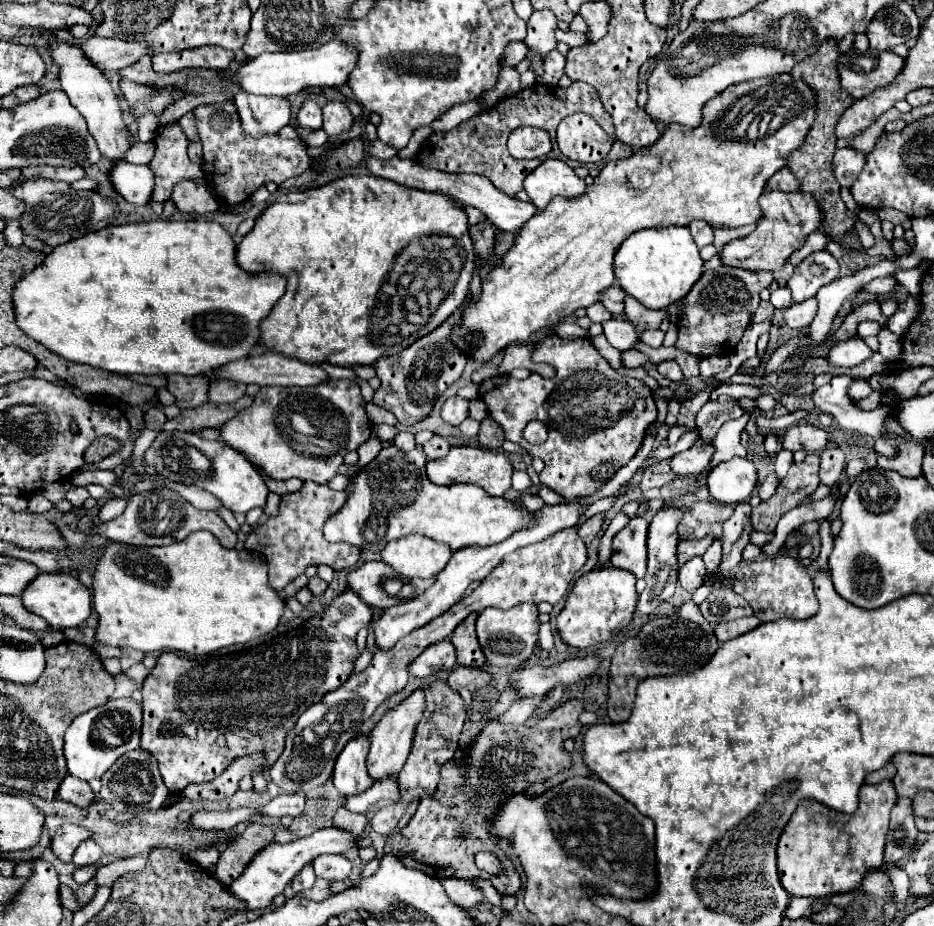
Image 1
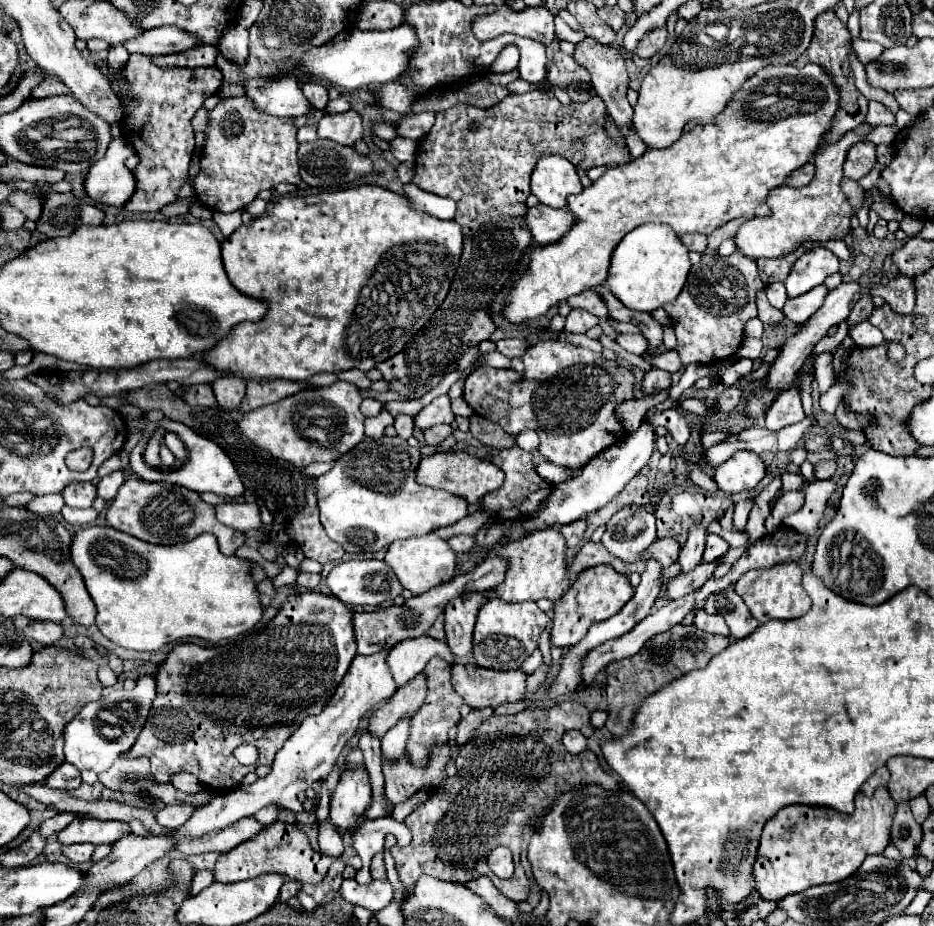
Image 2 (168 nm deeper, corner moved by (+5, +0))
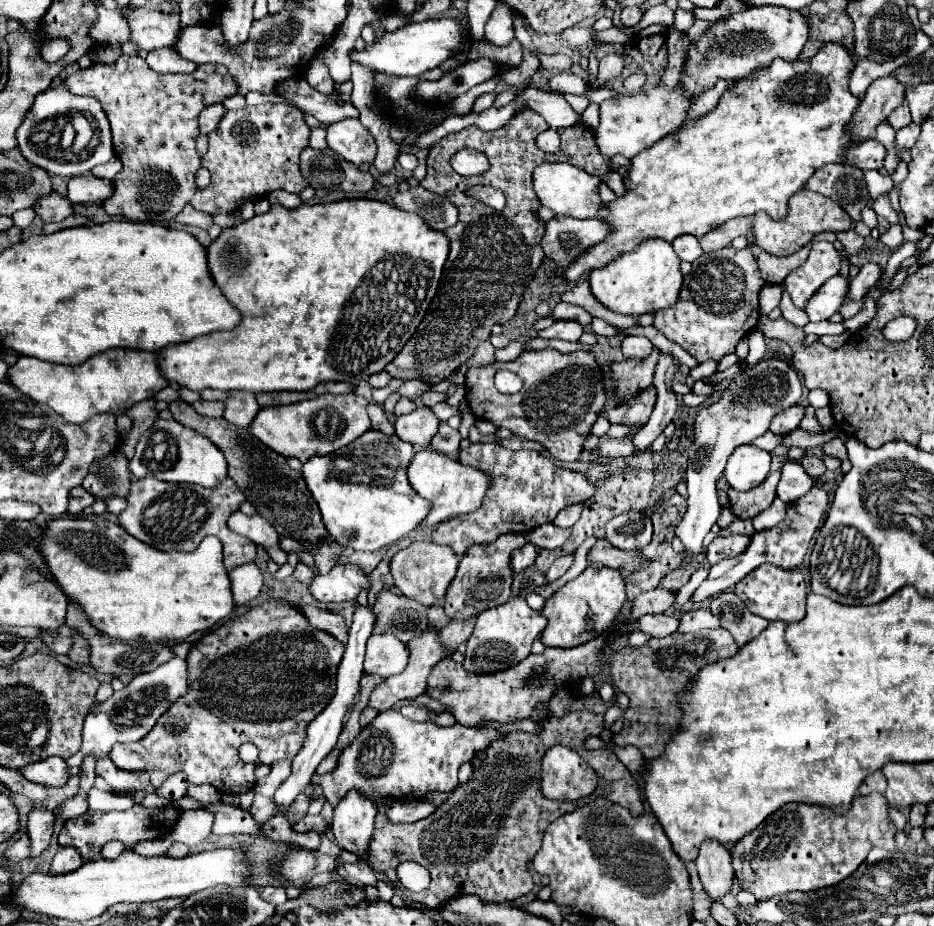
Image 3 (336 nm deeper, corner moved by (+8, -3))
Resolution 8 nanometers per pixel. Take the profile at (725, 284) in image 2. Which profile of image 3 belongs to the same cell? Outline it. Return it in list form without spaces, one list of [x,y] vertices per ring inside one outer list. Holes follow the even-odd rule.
[[[722,248],[718,252],[712,252],[712,254],[702,256],[692,262],[690,274],[684,276],[684,284],[680,290],[678,302],[672,308],[664,308],[660,312],[654,312],[654,328],[658,328],[670,342],[680,344],[698,362],[706,362],[710,358],[718,362],[724,354],[734,352],[736,344],[756,328],[758,318],[760,318],[758,292],[762,286],[764,286],[764,280],[760,276],[756,258],[750,248],[744,248],[744,250]]]

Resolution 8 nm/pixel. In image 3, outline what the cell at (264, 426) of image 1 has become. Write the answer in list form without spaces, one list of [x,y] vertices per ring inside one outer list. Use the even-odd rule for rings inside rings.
[[[324,394],[314,400],[304,400],[288,406],[268,406],[258,412],[250,426],[250,432],[274,452],[306,462],[312,456],[330,454],[370,430],[366,406],[366,398],[358,394]]]

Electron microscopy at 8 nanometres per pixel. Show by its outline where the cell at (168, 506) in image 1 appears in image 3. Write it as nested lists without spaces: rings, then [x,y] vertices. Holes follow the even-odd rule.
[[[146,476],[132,484],[130,496],[126,500],[128,508],[118,516],[120,526],[128,534],[144,544],[150,544],[156,550],[192,552],[204,540],[204,536],[212,534],[224,544],[226,572],[232,572],[236,566],[256,560],[258,546],[252,540],[232,532],[226,524],[228,516],[240,510],[242,502],[246,500],[244,492],[236,488],[236,482],[230,476],[226,476],[224,482],[220,482],[216,488],[204,488],[198,484],[172,484],[156,480],[154,476]]]

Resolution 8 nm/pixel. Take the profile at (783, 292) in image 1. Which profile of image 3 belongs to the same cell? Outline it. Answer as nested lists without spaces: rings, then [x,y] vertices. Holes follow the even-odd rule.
[[[764,284],[760,290],[760,312],[768,314],[780,304],[780,286],[778,284]]]

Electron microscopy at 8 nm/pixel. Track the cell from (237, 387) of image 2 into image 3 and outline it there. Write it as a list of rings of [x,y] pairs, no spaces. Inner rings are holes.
[[[232,392],[226,400],[226,412],[224,418],[230,424],[236,424],[238,428],[248,428],[252,420],[256,418],[256,412],[260,410],[256,396],[250,392]]]

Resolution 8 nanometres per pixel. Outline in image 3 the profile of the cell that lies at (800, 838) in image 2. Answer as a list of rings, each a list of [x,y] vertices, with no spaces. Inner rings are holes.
[[[884,794],[856,796],[846,814],[838,816],[830,808],[790,802],[768,816],[756,830],[732,844],[732,866],[740,886],[766,900],[784,892],[814,892],[846,880],[874,846],[896,850],[896,826],[888,818]]]

